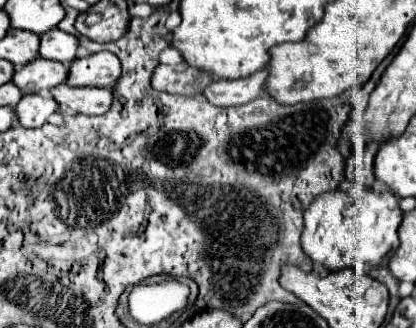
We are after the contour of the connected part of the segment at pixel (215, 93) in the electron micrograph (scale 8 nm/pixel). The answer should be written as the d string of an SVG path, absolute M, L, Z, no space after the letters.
M261 69L251 77L243 77L239 81L213 81L205 87L203 95L211 105L217 105L217 107L243 105L263 95L265 79L267 79L267 69Z

